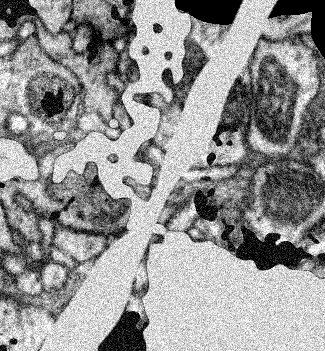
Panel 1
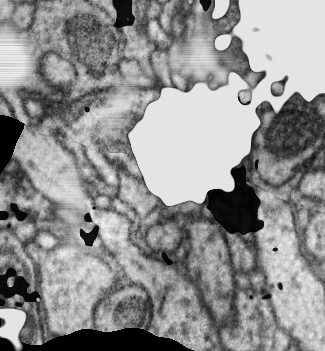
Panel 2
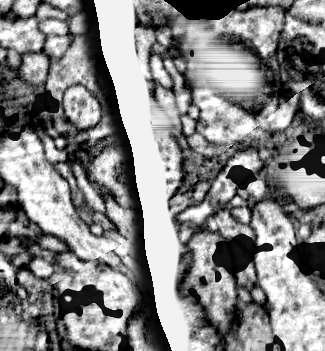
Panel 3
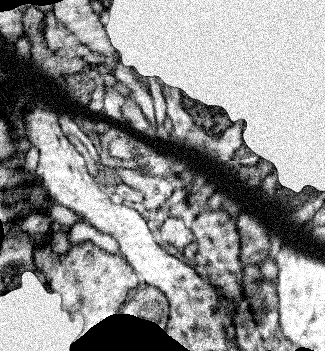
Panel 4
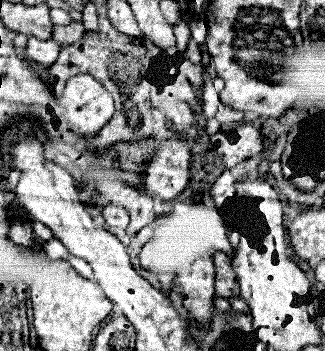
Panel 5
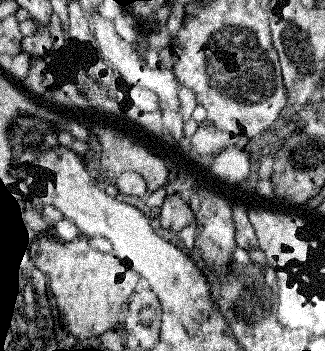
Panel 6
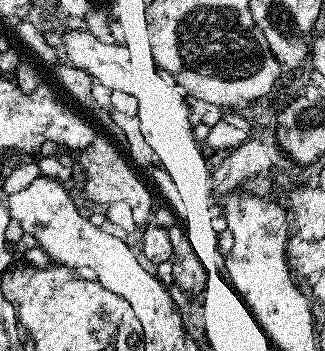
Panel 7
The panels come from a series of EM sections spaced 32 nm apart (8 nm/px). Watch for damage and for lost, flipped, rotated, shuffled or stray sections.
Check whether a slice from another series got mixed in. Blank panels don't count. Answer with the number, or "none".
none

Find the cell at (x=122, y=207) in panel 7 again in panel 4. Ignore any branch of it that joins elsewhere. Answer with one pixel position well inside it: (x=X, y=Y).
(x=130, y=195)

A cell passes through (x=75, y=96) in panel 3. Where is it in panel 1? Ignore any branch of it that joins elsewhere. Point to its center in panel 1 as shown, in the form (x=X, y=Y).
(x=18, y=125)

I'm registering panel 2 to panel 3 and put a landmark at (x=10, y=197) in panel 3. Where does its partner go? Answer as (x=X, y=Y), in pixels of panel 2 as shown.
(x=14, y=168)

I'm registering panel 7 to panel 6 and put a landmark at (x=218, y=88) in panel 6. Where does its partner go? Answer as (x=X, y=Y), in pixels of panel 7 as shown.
(x=195, y=68)

